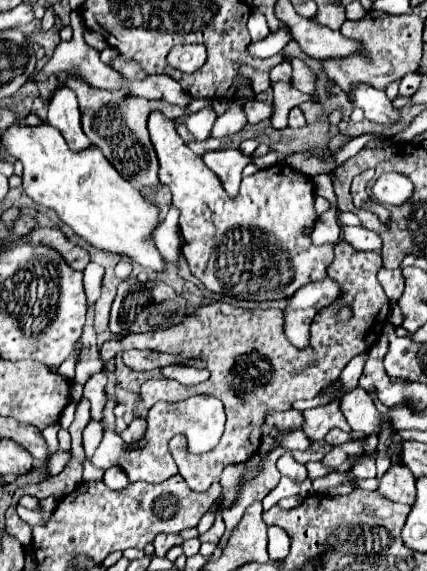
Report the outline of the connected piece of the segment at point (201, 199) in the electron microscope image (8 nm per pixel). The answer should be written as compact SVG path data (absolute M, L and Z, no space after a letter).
M151 112L149 134L159 158L159 180L173 192L173 206L181 210L181 236L183 256L189 270L199 278L205 288L231 296L237 300L281 300L293 296L301 286L323 280L327 266L333 260L333 244L315 246L311 234L317 222L315 212L315 184L309 176L293 170L285 162L265 170L257 170L253 176L243 176L241 190L235 198L227 196L219 176L209 170L201 156L197 156L177 134L175 122L165 118L161 112Z

